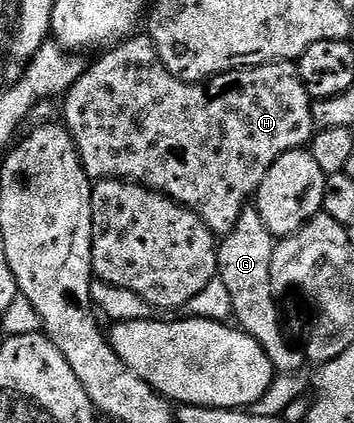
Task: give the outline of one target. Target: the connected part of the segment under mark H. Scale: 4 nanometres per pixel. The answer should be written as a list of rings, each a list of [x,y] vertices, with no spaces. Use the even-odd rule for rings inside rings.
[[[134,35],[102,52],[97,62],[90,64],[85,74],[72,85],[68,93],[64,94],[65,118],[63,124],[77,144],[79,159],[90,181],[136,181],[139,185],[145,185],[148,189],[155,189],[164,193],[173,201],[177,201],[183,207],[187,207],[192,213],[197,213],[207,223],[207,227],[214,235],[227,235],[239,223],[239,215],[256,198],[257,189],[263,183],[263,175],[271,171],[271,163],[279,159],[287,151],[304,149],[313,140],[315,126],[313,124],[314,98],[309,96],[307,87],[299,75],[296,64],[291,61],[269,61],[265,65],[253,65],[250,69],[236,69],[230,73],[221,73],[217,77],[211,77],[204,83],[180,81],[163,63],[157,54],[157,48],[153,46],[153,40],[148,35]]]

